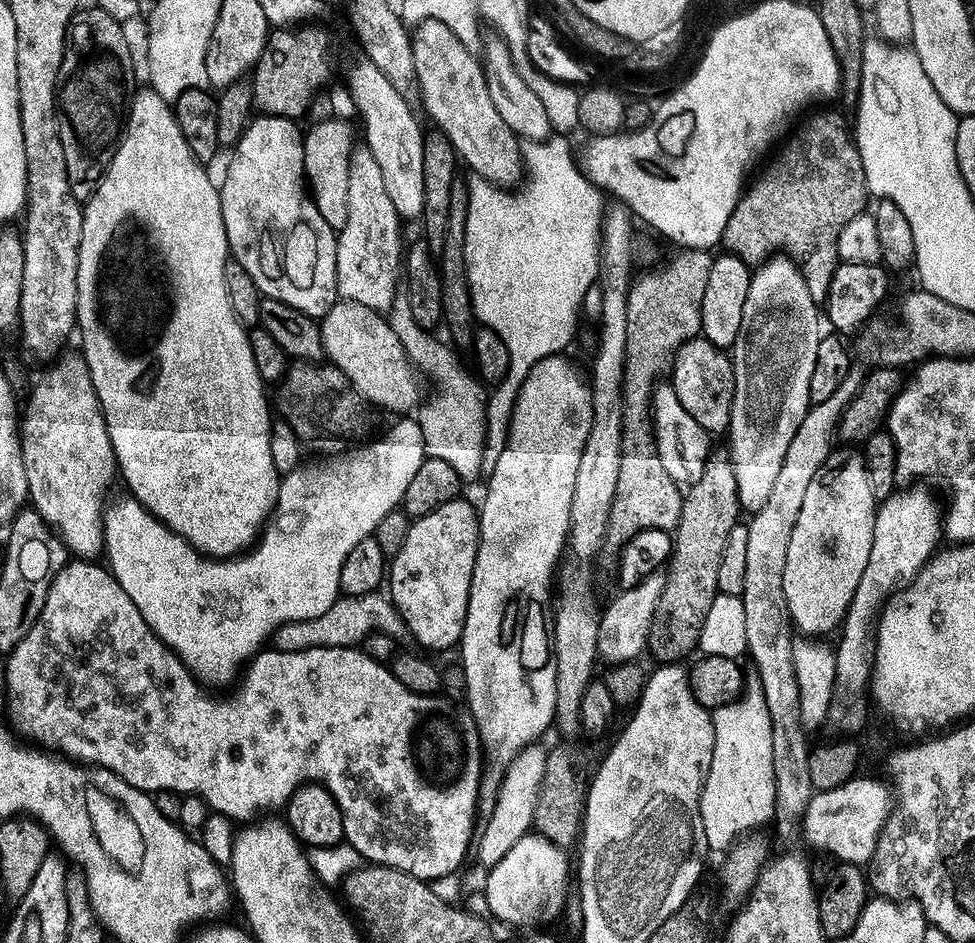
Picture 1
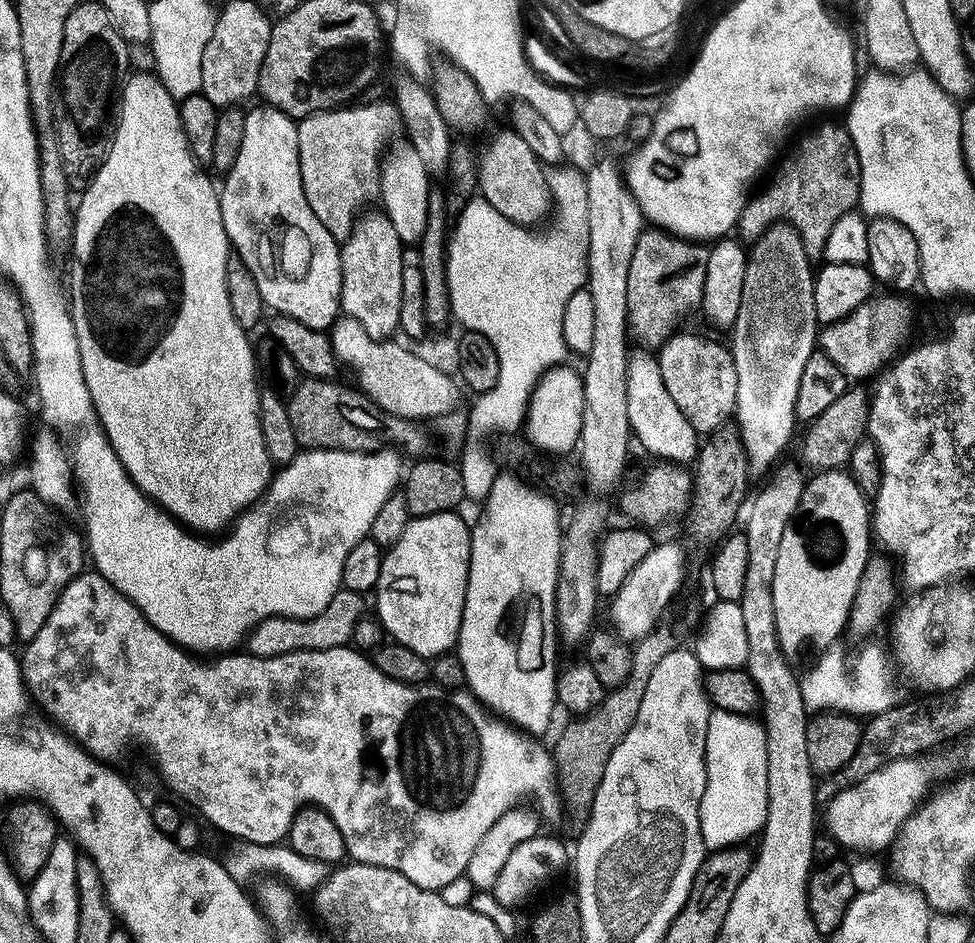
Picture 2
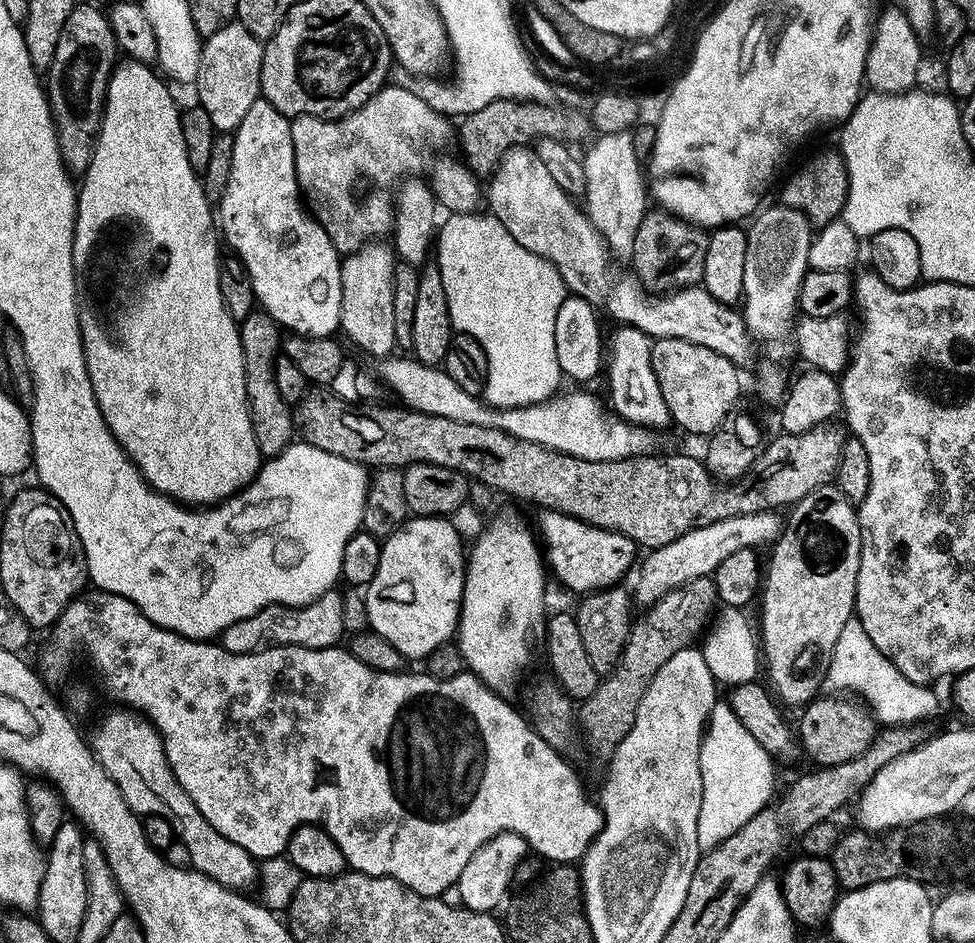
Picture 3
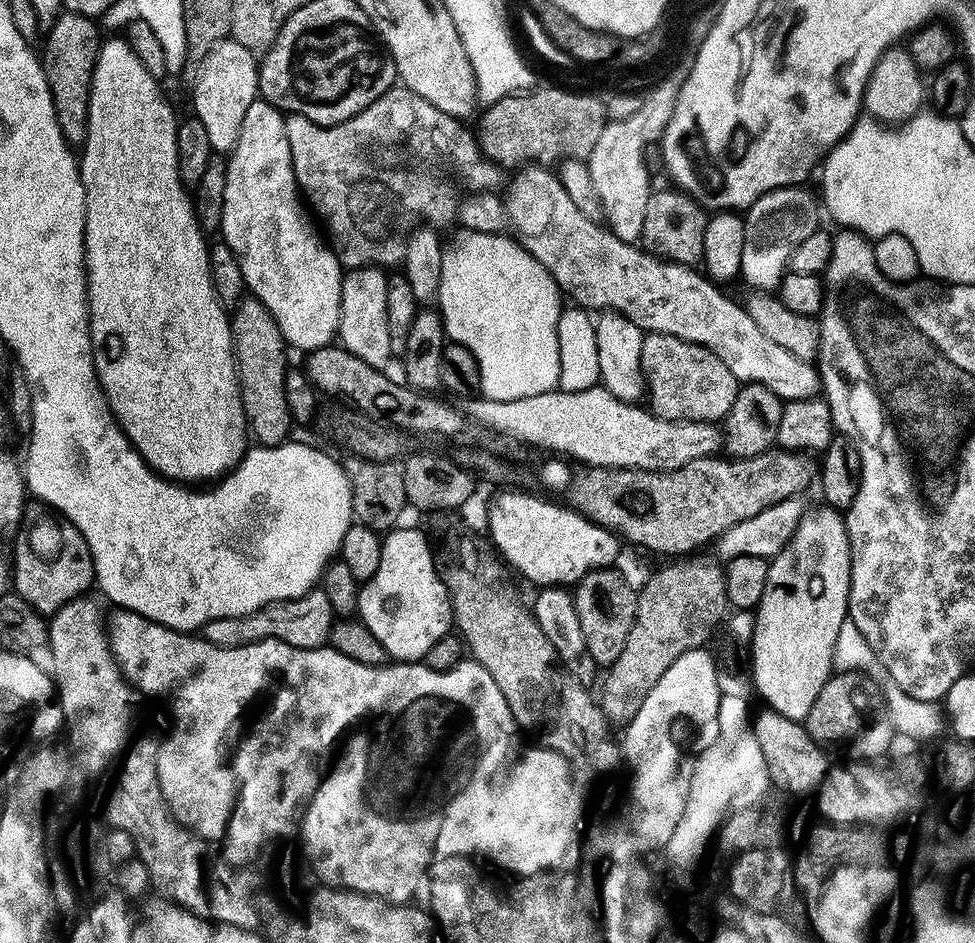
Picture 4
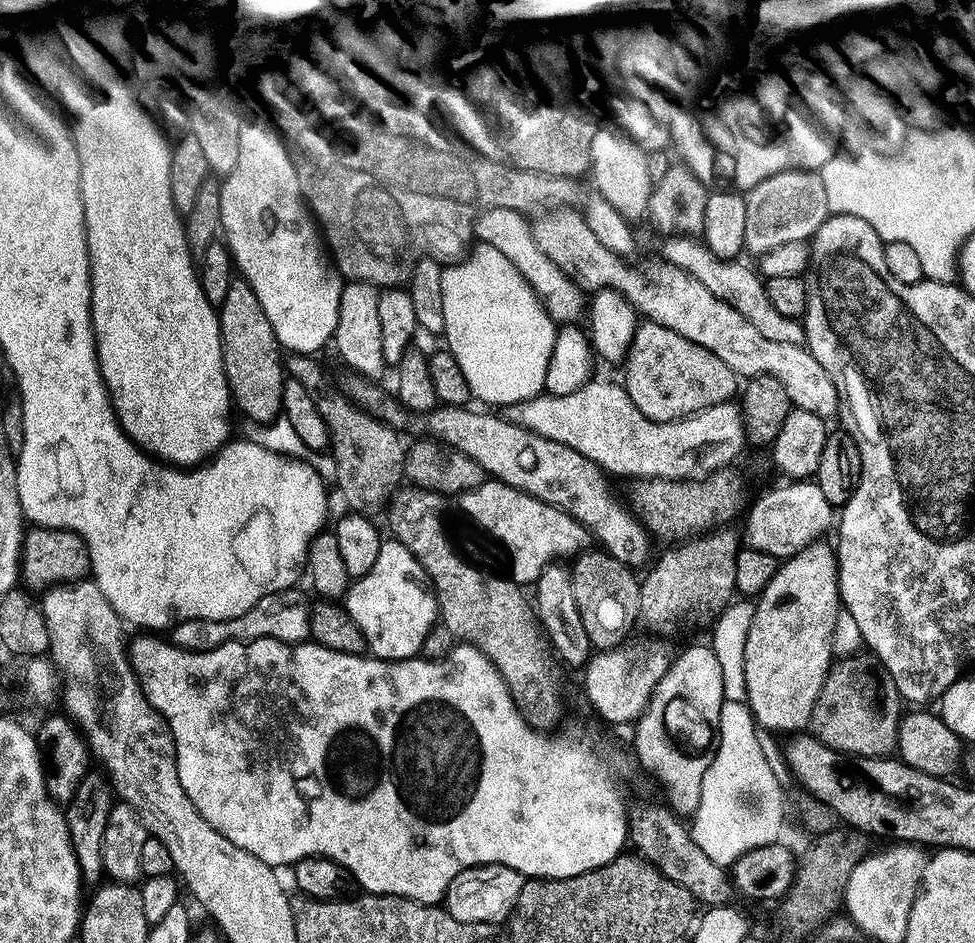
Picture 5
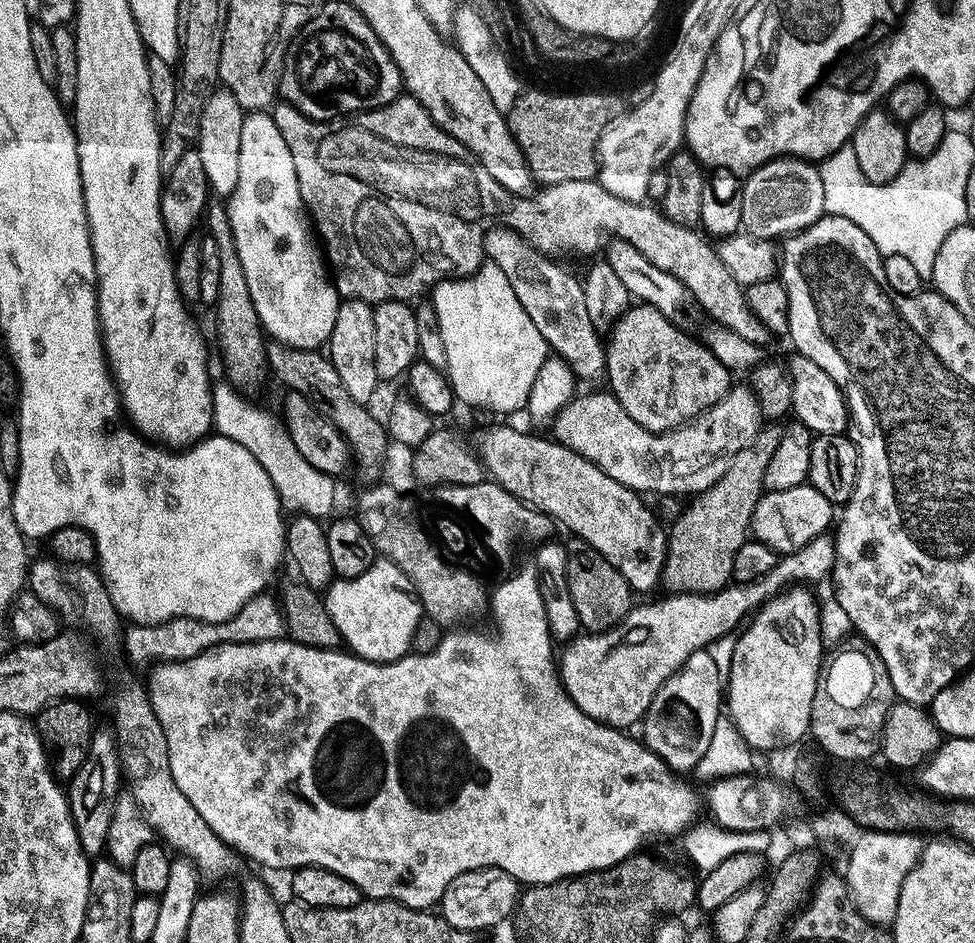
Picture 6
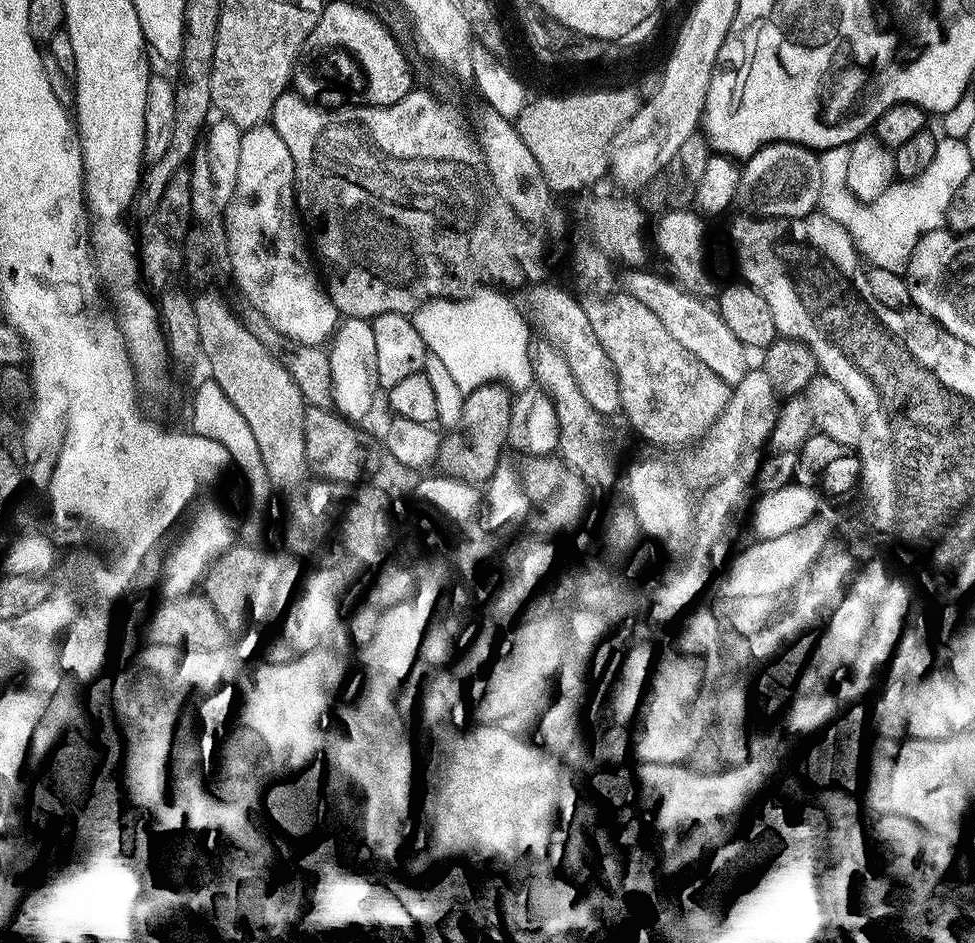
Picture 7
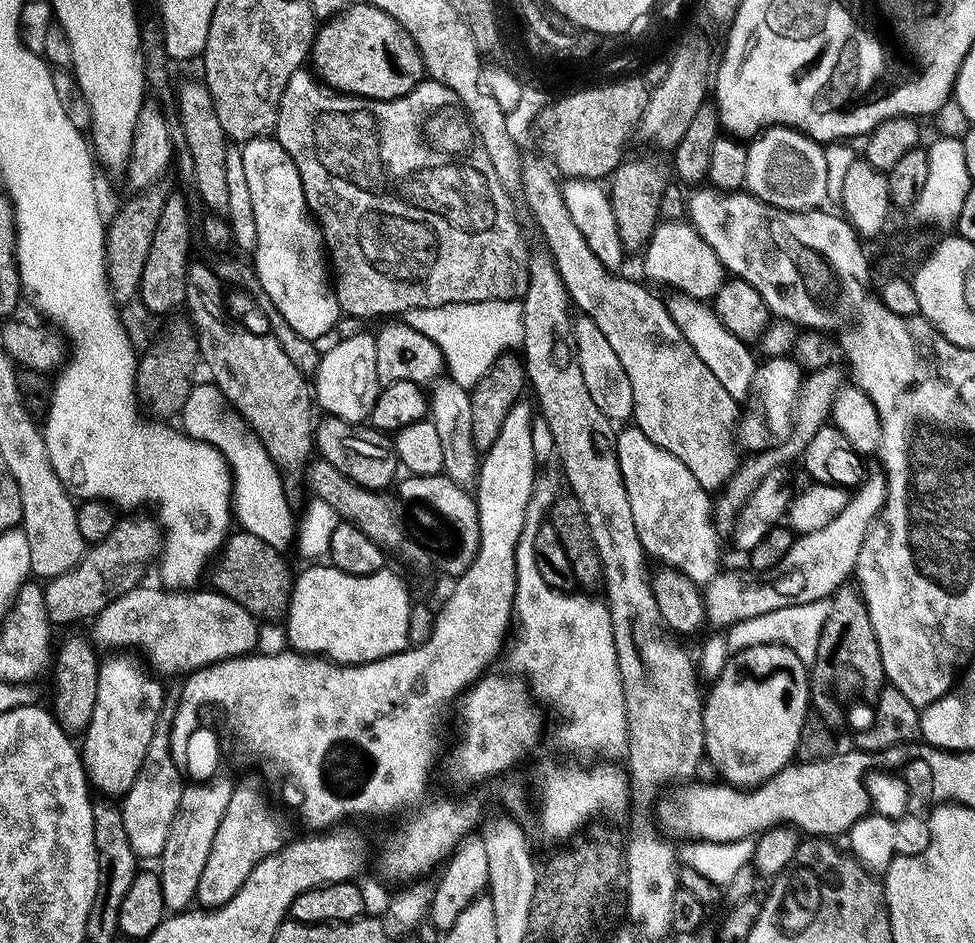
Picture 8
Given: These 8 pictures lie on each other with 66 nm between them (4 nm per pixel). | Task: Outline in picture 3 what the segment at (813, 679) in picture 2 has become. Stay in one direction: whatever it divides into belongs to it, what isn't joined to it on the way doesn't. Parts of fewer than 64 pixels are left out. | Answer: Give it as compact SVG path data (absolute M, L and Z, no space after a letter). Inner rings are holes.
M848 619L835 642L834 652L821 684L828 694L857 694L884 726L928 721L938 712L938 696L929 685L910 682L908 678L870 640L859 619Z

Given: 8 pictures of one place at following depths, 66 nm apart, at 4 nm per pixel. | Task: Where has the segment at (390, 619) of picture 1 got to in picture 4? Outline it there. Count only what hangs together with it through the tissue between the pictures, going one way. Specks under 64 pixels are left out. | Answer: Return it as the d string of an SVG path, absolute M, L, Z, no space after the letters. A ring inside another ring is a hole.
M315 588L298 599L267 603L248 615L214 619L204 625L202 636L223 648L236 648L238 645L252 644L258 640L274 639L298 649L316 649L327 643L333 623L334 613L328 596L321 588Z

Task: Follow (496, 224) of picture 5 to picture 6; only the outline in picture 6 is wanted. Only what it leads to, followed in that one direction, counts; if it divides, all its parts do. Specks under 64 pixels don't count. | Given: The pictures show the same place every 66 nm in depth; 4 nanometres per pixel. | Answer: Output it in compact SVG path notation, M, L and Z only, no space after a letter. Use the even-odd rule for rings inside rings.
M497 226L486 234L484 254L491 263L498 265L506 278L510 278L510 286L522 308L549 347L568 363L577 379L601 379L607 369L607 349L603 339L599 338L599 329L590 321L581 277L567 272L560 265L563 263L545 256L519 232L507 226Z

